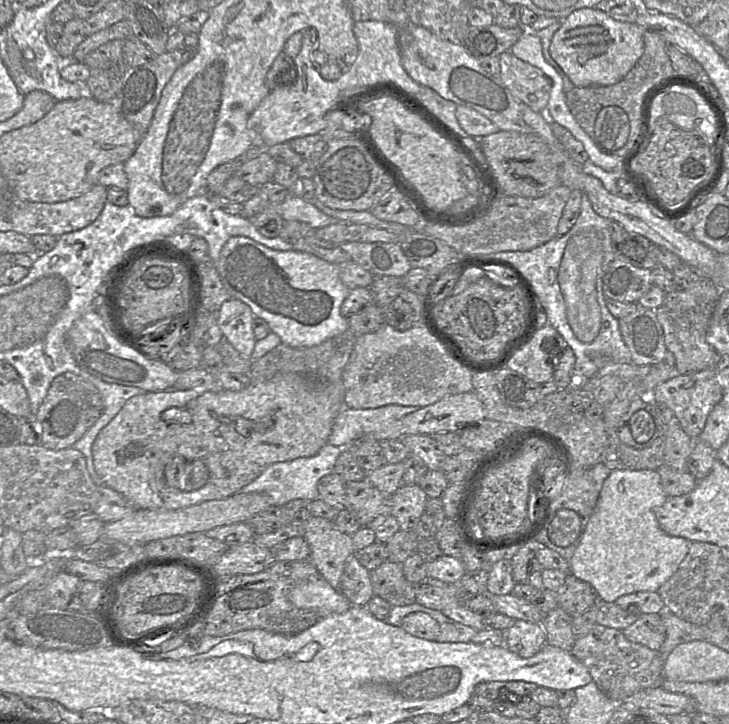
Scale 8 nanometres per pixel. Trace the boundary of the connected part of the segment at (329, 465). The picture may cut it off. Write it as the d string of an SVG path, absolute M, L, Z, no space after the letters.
M327 443L314 456L274 463L267 467L255 480L244 486L240 492L267 494L272 499L272 506L278 507L283 507L288 502L296 499L306 501L318 499L318 482L322 477L334 472L335 463L341 451L342 448Z

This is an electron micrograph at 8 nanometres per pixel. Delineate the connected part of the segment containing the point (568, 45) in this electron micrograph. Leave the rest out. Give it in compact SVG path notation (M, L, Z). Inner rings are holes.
M596 7L578 9L560 21L561 25L552 37L549 53L576 87L616 84L643 54L647 29L615 19Z

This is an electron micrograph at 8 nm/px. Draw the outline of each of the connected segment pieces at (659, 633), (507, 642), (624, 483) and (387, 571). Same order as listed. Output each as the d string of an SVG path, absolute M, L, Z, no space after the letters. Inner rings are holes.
M640 614L633 624L622 630L622 633L629 641L655 651L660 651L666 638L661 614Z
M514 621L504 631L504 646L519 657L532 657L545 645L545 632L540 623Z
M612 470L602 485L595 509L569 560L569 572L589 583L597 591L599 599L606 602L615 602L620 596L630 593L657 592L677 571L692 543L683 537L670 536L661 529L657 510L667 498L658 470Z
M385 561L370 571L375 596L385 599L391 606L415 602L414 584L403 573L402 564Z

